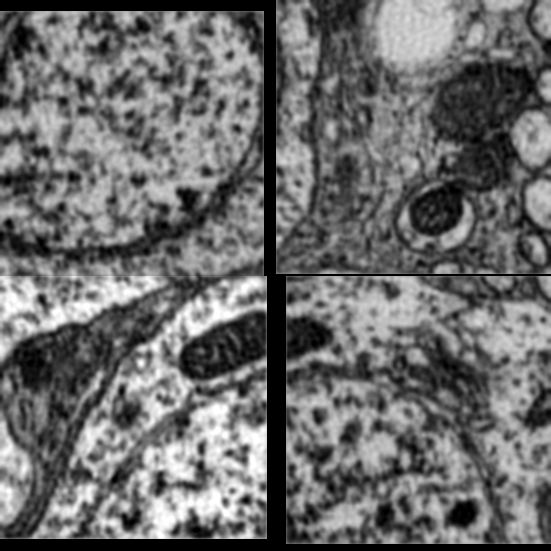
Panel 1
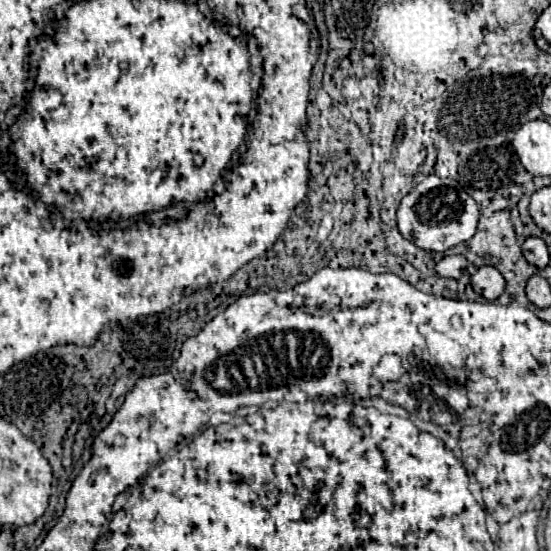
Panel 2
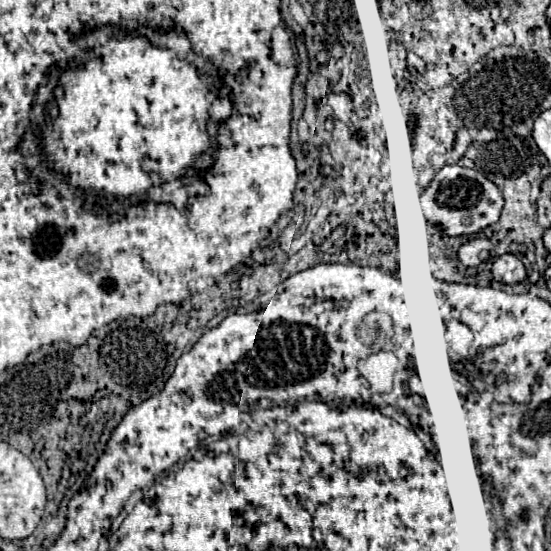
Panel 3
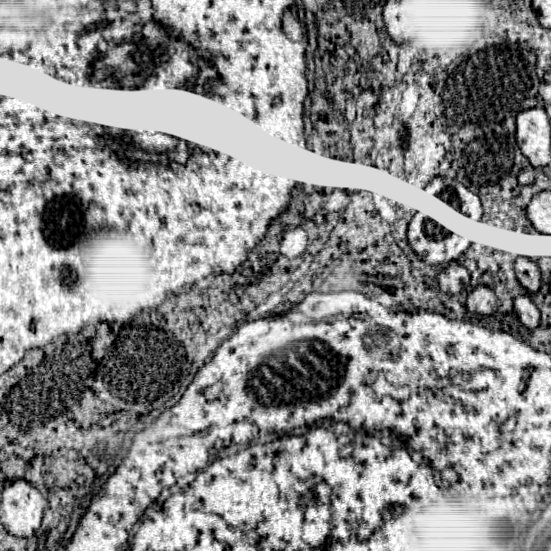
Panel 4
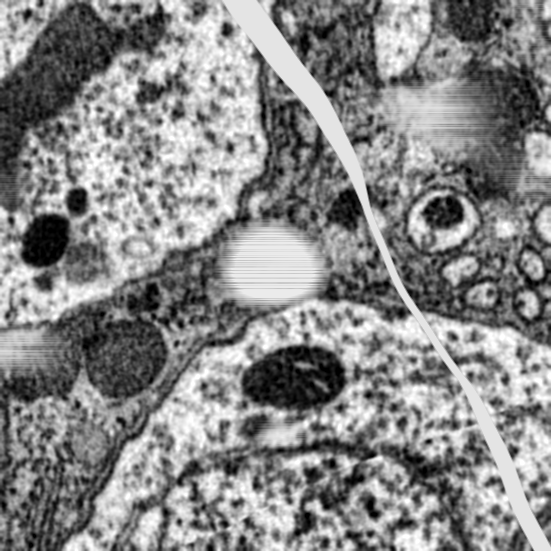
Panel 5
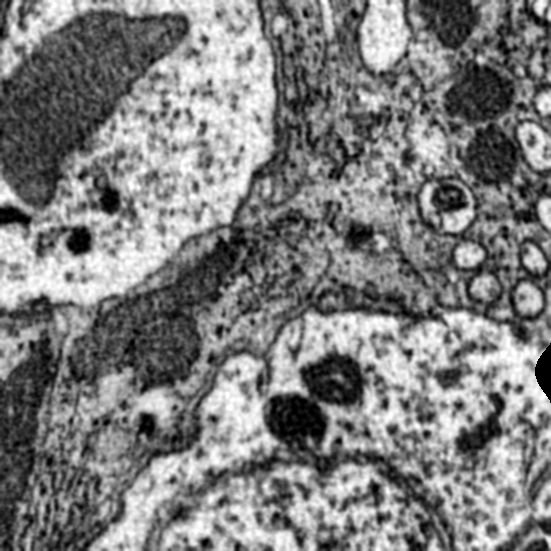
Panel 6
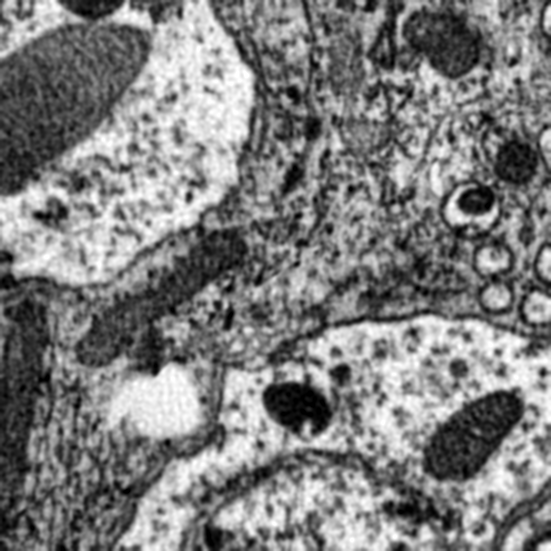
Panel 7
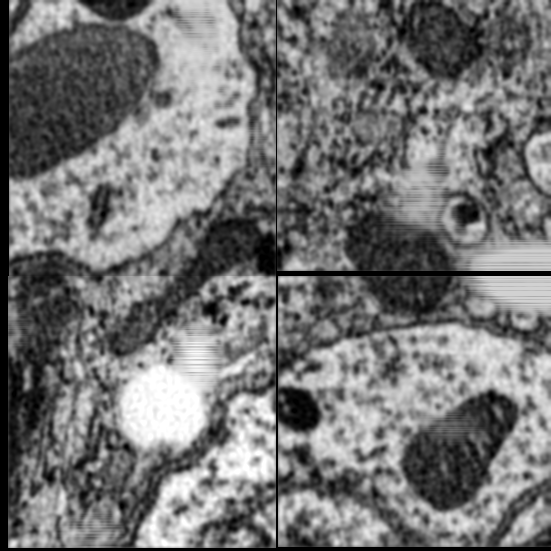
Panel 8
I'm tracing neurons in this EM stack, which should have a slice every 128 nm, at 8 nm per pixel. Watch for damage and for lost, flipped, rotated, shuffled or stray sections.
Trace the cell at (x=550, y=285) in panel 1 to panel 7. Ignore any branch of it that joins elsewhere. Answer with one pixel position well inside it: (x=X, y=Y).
(x=538, y=308)

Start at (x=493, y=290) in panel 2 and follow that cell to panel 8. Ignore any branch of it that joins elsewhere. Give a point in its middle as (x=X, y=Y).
(x=482, y=308)

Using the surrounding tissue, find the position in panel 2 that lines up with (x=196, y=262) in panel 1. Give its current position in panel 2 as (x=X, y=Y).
(x=216, y=257)

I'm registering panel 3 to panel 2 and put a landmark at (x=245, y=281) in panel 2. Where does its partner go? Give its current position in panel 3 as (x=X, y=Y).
(x=228, y=296)

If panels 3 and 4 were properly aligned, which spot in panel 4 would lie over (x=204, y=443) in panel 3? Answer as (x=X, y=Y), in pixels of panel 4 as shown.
(x=215, y=445)

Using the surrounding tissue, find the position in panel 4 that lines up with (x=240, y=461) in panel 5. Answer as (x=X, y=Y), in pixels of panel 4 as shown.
(x=266, y=457)

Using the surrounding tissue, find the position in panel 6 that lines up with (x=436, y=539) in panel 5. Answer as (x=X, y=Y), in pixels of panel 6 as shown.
(x=439, y=548)

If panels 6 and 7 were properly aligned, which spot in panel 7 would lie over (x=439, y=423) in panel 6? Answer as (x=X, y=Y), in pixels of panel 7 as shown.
(x=443, y=408)

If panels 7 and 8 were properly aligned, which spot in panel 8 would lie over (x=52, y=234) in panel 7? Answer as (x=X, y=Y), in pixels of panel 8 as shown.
(x=73, y=230)

